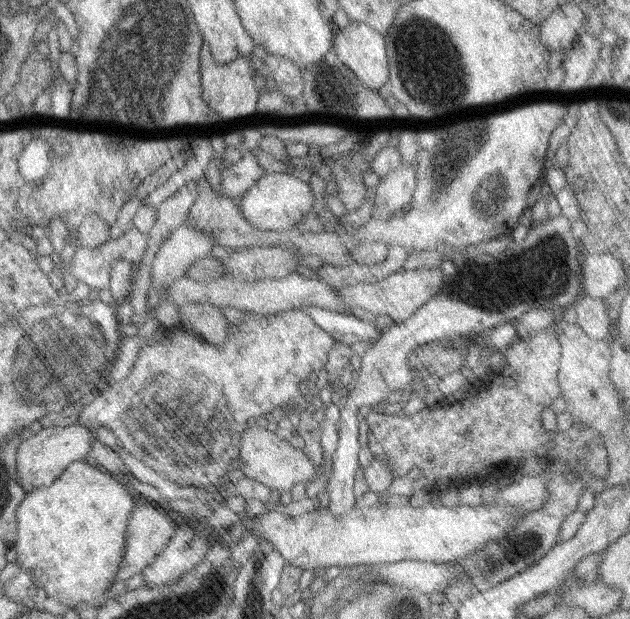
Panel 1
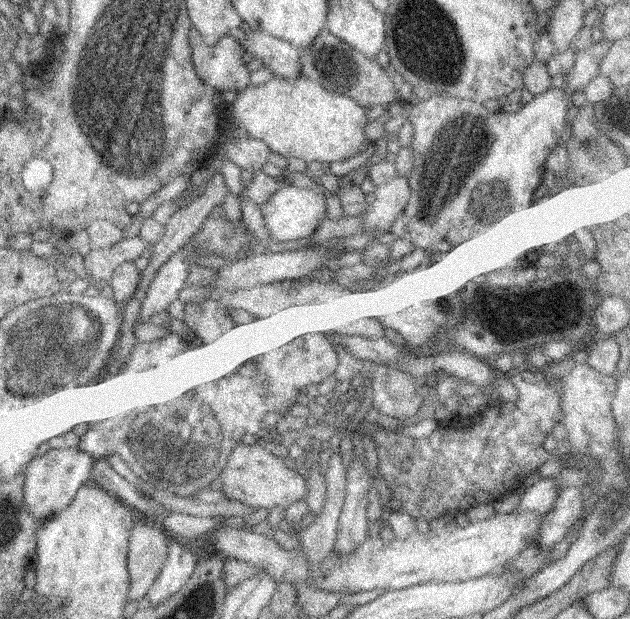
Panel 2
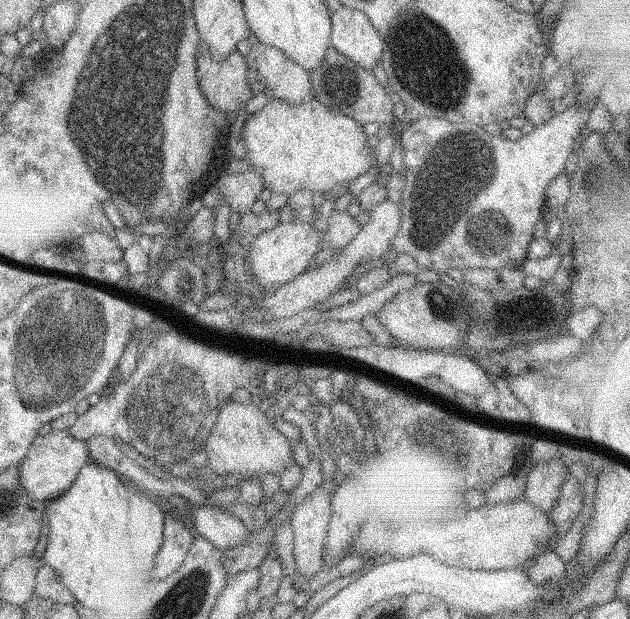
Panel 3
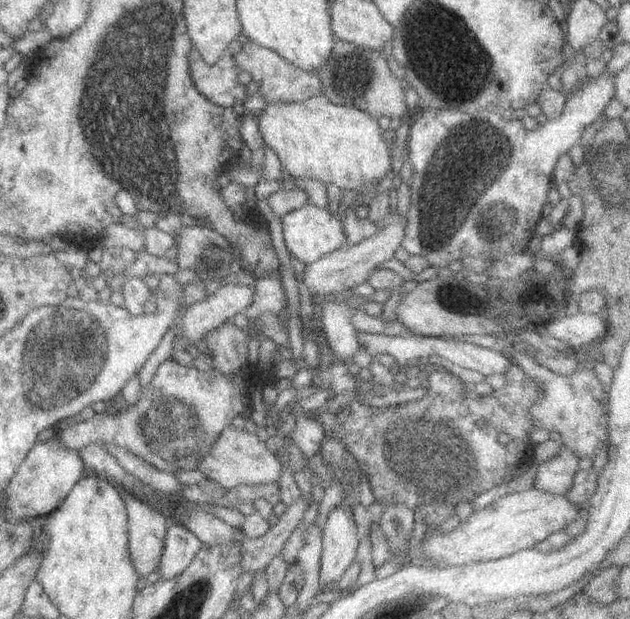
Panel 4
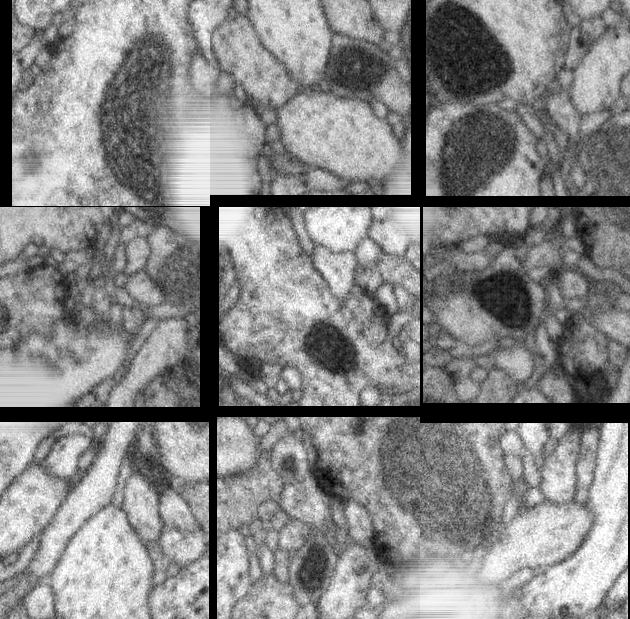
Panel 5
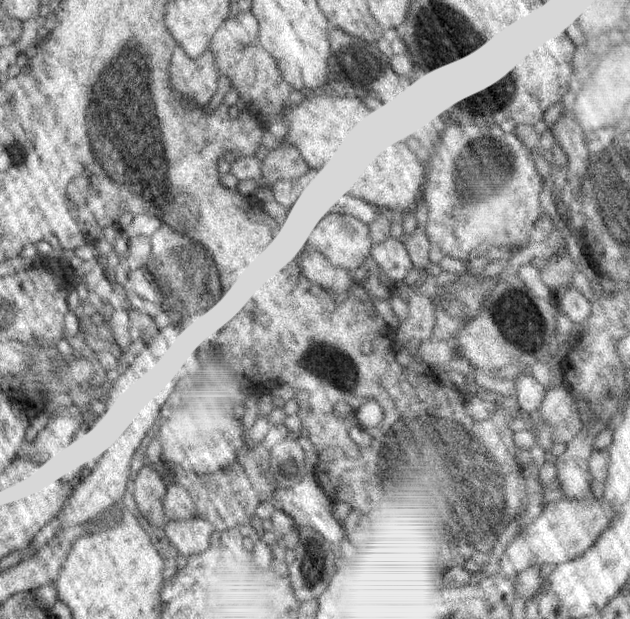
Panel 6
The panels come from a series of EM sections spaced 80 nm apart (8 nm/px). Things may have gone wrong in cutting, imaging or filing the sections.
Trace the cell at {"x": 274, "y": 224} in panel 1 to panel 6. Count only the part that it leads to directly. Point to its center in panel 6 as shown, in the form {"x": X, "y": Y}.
{"x": 343, "y": 240}

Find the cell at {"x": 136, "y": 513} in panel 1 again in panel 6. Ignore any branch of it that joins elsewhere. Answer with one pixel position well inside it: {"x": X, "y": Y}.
{"x": 149, "y": 489}

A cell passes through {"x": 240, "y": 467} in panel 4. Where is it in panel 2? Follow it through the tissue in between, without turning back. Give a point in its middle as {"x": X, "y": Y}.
{"x": 251, "y": 475}

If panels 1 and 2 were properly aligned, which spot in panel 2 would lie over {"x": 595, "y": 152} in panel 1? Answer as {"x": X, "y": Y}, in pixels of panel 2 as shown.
{"x": 593, "y": 160}

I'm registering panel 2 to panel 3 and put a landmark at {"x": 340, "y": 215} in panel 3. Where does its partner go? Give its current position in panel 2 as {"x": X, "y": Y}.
{"x": 351, "y": 191}

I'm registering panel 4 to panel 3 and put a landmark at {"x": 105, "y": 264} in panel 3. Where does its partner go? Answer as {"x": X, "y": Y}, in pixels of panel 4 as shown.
{"x": 122, "y": 250}

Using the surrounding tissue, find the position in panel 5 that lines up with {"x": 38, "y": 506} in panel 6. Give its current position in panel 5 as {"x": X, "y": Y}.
{"x": 34, "y": 511}

